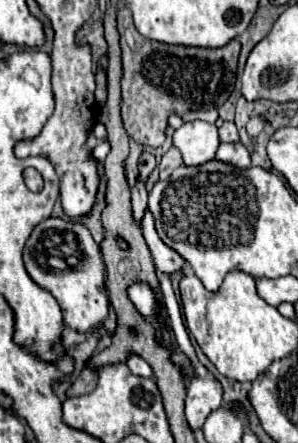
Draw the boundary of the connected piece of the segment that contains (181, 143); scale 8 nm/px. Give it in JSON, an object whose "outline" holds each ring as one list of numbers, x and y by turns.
{"outline":[[186,122,174,132,174,146,182,152,186,166,206,164,216,156,220,146,216,124,208,122]]}

